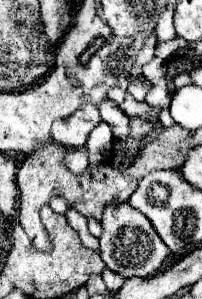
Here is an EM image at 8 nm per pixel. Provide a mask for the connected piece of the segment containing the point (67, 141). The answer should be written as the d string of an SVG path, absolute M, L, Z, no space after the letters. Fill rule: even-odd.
M84 105L80 111L76 111L68 119L60 119L52 123L52 139L68 149L80 149L86 145L86 139L90 131L102 121L98 107Z

